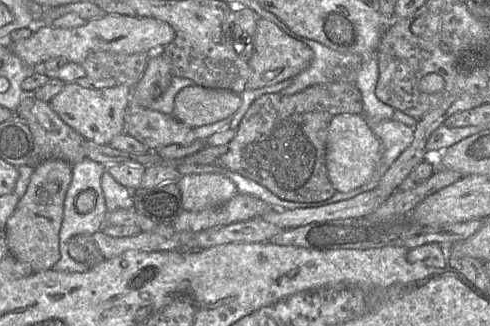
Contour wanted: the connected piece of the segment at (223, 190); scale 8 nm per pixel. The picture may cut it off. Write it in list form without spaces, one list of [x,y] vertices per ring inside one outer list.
[[[220,173],[182,175],[179,180],[185,210],[201,211],[221,205],[237,193],[230,178]]]

